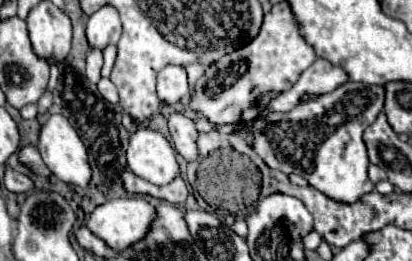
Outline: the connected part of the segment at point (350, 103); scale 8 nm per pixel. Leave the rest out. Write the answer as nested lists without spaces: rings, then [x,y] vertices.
[[[344,83],[338,89],[316,99],[298,101],[288,113],[272,111],[248,121],[220,127],[224,133],[248,129],[252,133],[252,149],[260,159],[286,175],[300,175],[312,187],[342,203],[354,203],[358,197],[374,191],[368,177],[368,153],[362,133],[374,123],[384,107],[384,87],[364,83]]]

